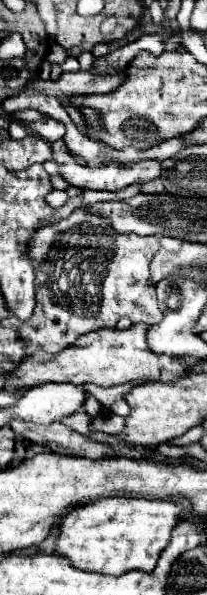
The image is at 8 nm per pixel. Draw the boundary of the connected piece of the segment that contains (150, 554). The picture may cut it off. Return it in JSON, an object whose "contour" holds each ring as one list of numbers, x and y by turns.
{"contour":[[113,496,71,510,61,520,61,534,55,552,67,556,75,568,119,576,129,570,151,572,171,540,171,530,181,520,181,504,167,500,147,500]]}

